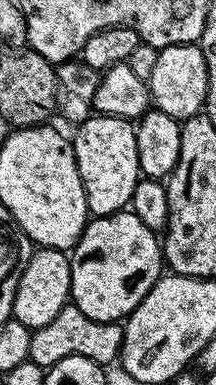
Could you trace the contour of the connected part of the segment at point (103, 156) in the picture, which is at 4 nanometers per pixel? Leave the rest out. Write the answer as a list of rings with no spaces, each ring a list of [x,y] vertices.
[[[94,114],[88,120],[77,123],[75,134],[72,134],[72,145],[76,156],[76,168],[80,172],[80,180],[86,193],[86,209],[91,215],[117,214],[127,209],[130,197],[140,181],[138,153],[136,152],[135,123],[125,118],[113,118],[103,114]]]

